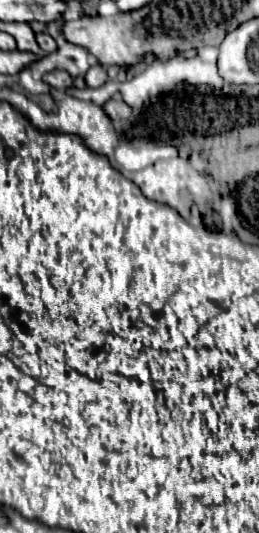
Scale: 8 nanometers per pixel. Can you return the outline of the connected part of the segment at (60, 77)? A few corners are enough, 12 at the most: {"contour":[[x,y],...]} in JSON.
{"contour":[[65,71],[46,73],[43,80],[51,87],[66,90],[73,87],[72,77]]}

